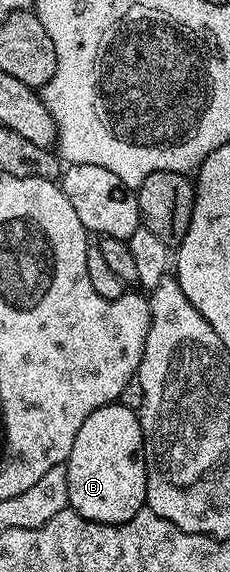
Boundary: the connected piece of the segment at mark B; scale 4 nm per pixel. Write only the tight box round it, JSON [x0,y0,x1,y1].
[69,405,147,525]

